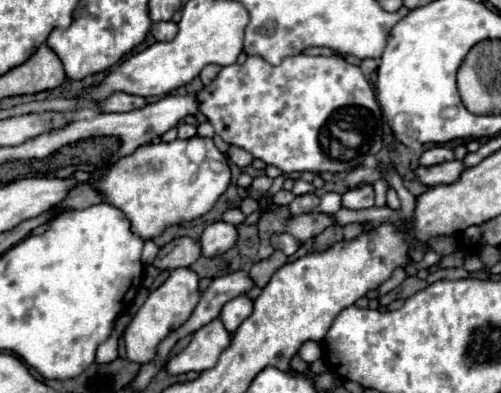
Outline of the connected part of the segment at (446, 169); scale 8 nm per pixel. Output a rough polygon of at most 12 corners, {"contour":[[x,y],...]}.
{"contour":[[461,161],[417,167],[419,183],[433,187],[455,183],[463,171]]}

